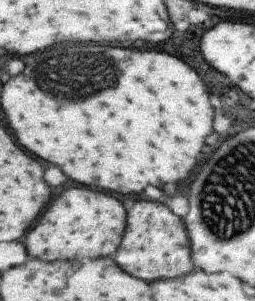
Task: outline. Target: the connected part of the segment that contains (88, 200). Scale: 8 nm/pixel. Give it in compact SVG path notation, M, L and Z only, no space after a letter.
M80 186L66 188L42 214L42 222L26 236L26 248L30 256L54 262L54 260L80 260L108 256L121 246L125 236L124 208L110 194Z

